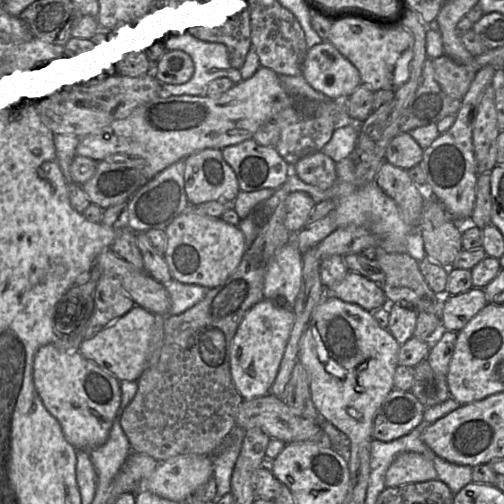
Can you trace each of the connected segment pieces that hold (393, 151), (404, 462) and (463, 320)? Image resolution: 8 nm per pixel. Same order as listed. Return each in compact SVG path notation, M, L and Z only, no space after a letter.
M408 132L392 138L385 150L385 160L392 165L409 170L422 160L423 149Z
M403 452L399 454L385 476L385 486L399 487L411 483L426 482L437 479L433 462L422 454Z
M472 287L452 296L443 296L441 324L443 331L459 332L487 304L483 288Z

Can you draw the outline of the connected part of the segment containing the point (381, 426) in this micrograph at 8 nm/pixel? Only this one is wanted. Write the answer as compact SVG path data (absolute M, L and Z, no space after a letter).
M393 389L375 414L373 439L389 442L407 435L424 423L425 409L411 391Z

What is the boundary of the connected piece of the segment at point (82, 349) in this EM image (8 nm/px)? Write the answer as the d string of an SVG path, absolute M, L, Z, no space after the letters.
M135 305L128 313L98 332L94 337L84 339L79 347L79 352L88 360L96 363L110 374L113 374L119 381L137 381L148 364L151 337L158 318L163 317L158 317L143 307Z

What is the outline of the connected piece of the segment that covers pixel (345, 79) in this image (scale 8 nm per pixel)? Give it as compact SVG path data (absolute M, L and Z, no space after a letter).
M329 41L308 48L300 75L331 100L343 100L361 85L357 68Z

